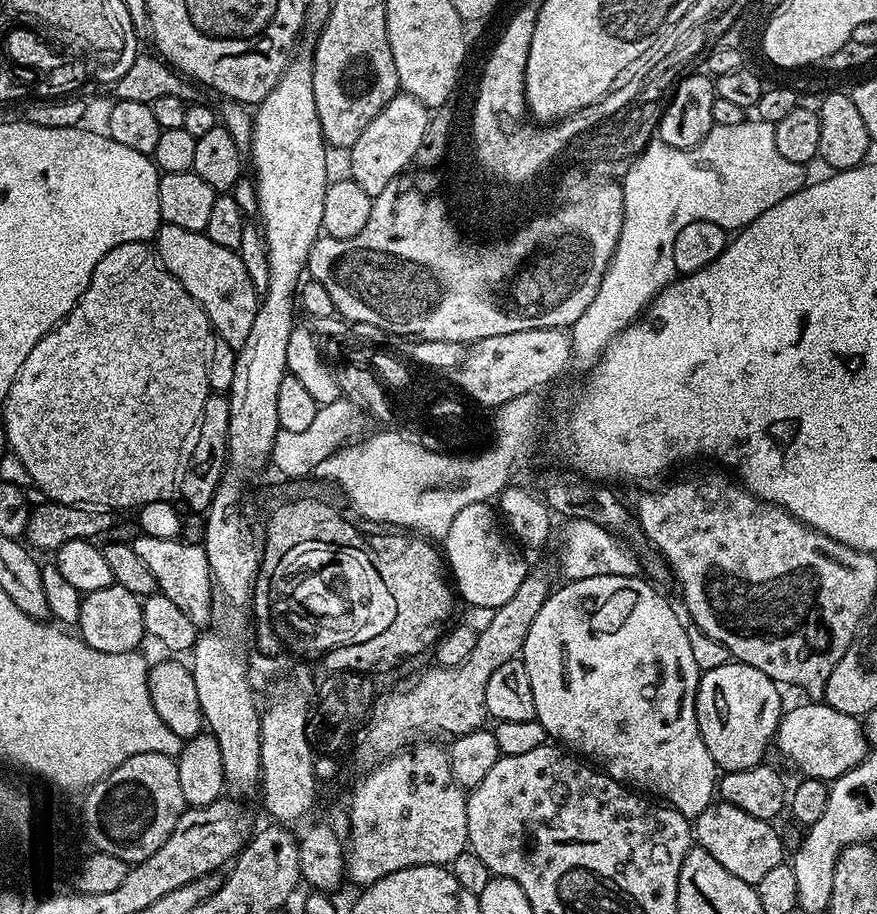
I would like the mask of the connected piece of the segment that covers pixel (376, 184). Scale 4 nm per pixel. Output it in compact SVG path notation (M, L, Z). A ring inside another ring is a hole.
M397 94L393 100L386 102L386 106L378 110L374 122L370 122L370 126L358 134L358 142L354 142L347 153L348 168L352 171L349 172L350 178L373 198L382 194L382 190L386 190L386 186L397 179L395 176L413 163L418 146L425 137L429 117L430 109L413 96Z

